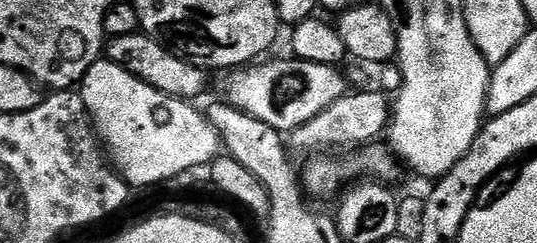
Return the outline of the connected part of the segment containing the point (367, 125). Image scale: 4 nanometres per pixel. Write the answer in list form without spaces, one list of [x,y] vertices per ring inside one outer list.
[[[351,90],[347,95],[337,98],[337,102],[333,102],[333,106],[325,106],[325,110],[321,110],[321,114],[317,114],[317,118],[309,118],[309,122],[305,122],[305,126],[297,126],[289,133],[290,147],[296,153],[298,153],[297,151],[303,152],[306,148],[315,148],[311,150],[349,150],[354,146],[366,146],[378,141],[379,135],[382,132],[384,135],[389,128],[389,96],[383,92],[371,91]]]

